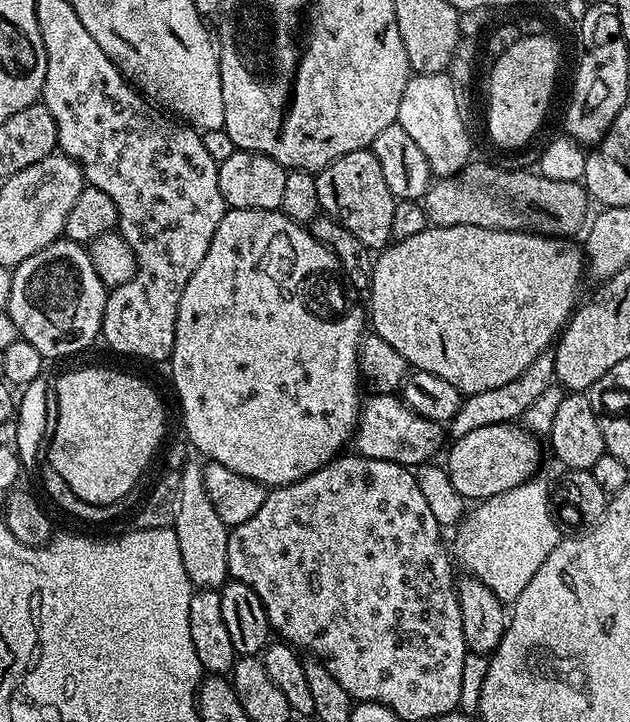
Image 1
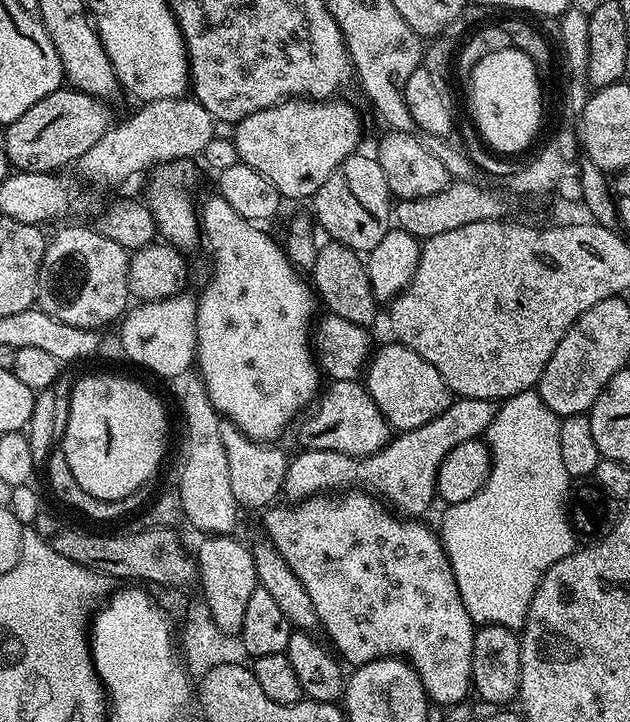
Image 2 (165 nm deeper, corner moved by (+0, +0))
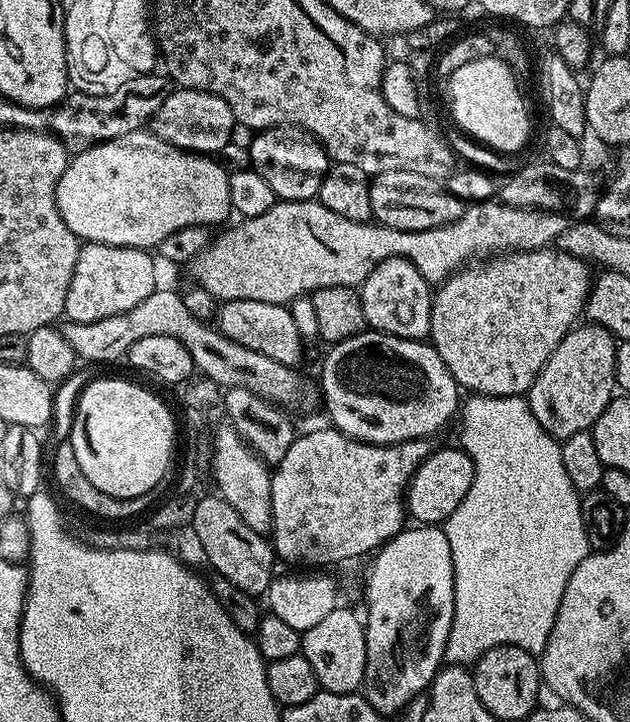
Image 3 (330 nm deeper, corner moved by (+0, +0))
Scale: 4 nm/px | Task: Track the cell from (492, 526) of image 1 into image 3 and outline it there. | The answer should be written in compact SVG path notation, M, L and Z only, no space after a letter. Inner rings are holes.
M469 395L462 404L464 421L460 424L459 447L468 453L474 462L474 482L470 482L470 490L466 490L466 498L458 502L458 510L450 514L442 527L446 534L446 542L450 542L450 558L454 566L454 618L450 626L450 638L446 642L444 659L452 666L472 666L486 650L494 650L494 646L518 646L522 650L539 654L543 652L550 638L550 630L554 630L554 622L558 618L558 606L562 602L562 593L566 591L566 582L570 582L570 574L578 570L578 566L590 554L586 526L582 522L580 509L581 493L576 491L574 482L566 475L566 466L562 466L561 441L555 440L546 430L542 430L542 422L534 418L527 399L524 396L477 396Z

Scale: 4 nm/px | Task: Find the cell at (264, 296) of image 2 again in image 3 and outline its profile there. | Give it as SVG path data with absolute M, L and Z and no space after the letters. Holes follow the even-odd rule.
M141 130L122 134L113 140L107 140L101 144L95 144L92 148L87 148L84 152L77 152L69 159L66 170L56 187L56 205L62 214L62 222L70 226L70 230L76 235L76 239L90 244L105 244L115 248L131 248L133 246L158 246L170 234L182 230L186 226L213 226L212 224L223 225L224 219L230 216L230 205L228 202L228 173L220 164L219 159L213 158L208 154L199 152L187 152L181 148L175 148L170 142L155 136L151 130Z

